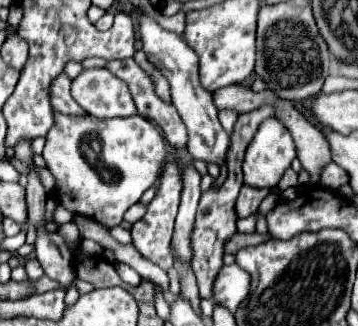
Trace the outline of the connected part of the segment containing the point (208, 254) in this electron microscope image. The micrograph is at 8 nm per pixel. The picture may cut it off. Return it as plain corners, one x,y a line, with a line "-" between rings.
264,104
258,110
252,110
244,116
238,116
238,122
234,126
234,134
230,138
230,148
228,148
228,178
224,180
222,186
208,188
200,198
196,220
194,220
194,230
192,230
192,236
190,236
190,246
192,246
192,270
196,274
202,298
212,298
212,282
214,282
218,270
222,268
222,256
224,256
222,246
224,246
226,238
236,232
234,202
236,202
236,196
242,188
242,158
244,158
244,152
246,152
248,144
252,142
260,122
264,122
268,118
276,118
276,108
272,104

